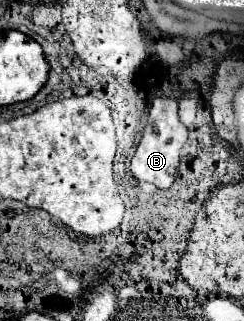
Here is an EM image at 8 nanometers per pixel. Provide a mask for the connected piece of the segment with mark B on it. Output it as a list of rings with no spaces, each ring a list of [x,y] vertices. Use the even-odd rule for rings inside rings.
[[[157,97],[151,103],[149,119],[143,129],[143,137],[135,149],[131,159],[131,173],[137,181],[145,181],[155,185],[157,189],[169,189],[175,181],[177,165],[179,165],[179,149],[187,143],[187,127],[181,125],[177,115],[177,101],[169,97]]]

